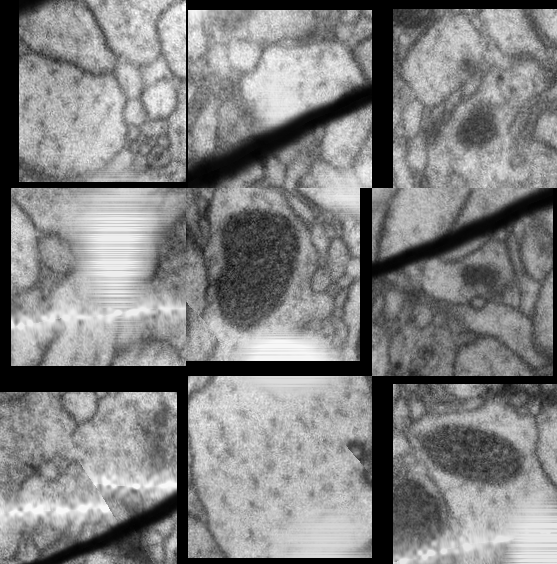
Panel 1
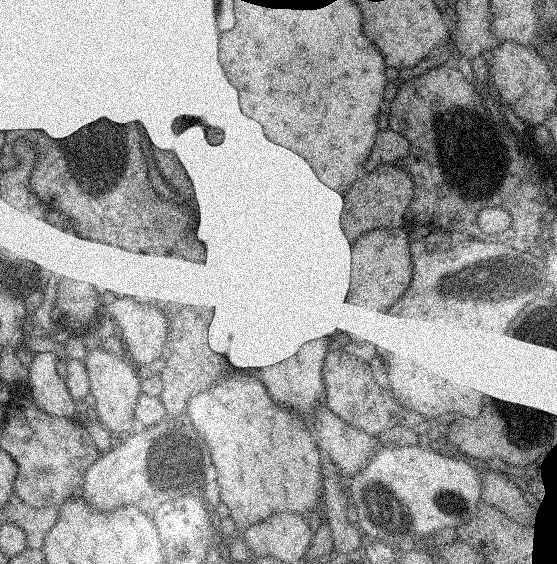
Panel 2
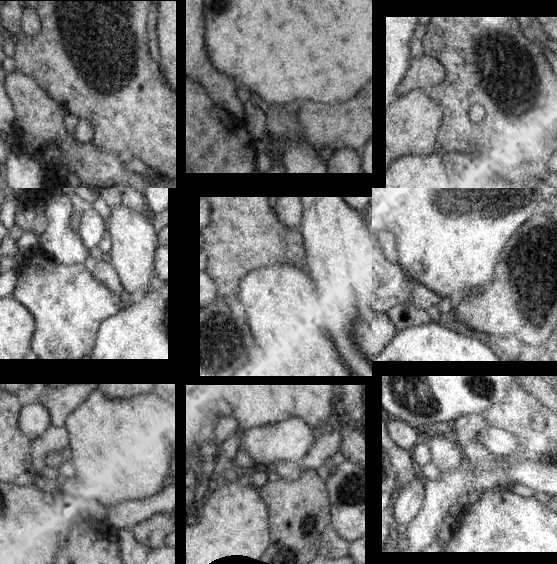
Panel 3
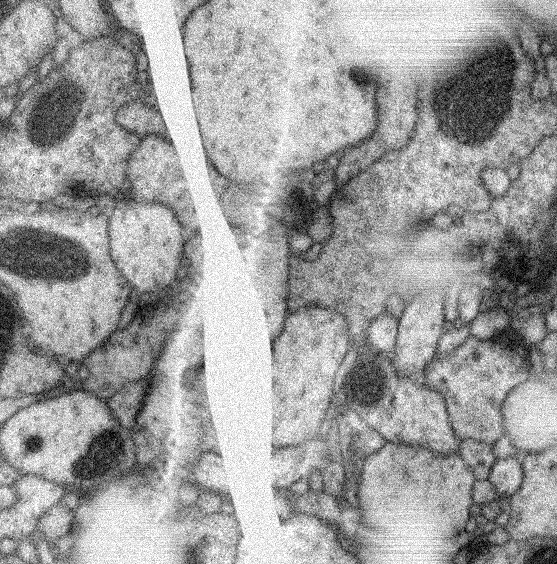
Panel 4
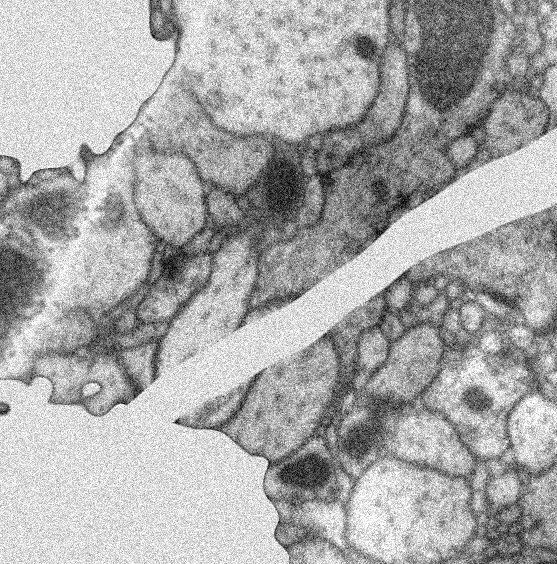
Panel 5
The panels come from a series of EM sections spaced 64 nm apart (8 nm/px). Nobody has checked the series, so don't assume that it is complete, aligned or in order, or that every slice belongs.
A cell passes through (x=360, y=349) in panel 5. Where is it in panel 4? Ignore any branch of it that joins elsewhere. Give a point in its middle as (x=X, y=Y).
(x=381, y=334)

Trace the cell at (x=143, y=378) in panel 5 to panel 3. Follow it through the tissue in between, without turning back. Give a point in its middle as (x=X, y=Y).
(x=375, y=330)

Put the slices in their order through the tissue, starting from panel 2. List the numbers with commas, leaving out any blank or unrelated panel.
2, 3, 4, 1, 5

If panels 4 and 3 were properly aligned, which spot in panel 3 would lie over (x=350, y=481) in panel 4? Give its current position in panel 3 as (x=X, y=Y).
(x=190, y=453)

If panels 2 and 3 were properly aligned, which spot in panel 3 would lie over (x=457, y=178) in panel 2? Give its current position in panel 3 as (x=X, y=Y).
(x=492, y=103)

